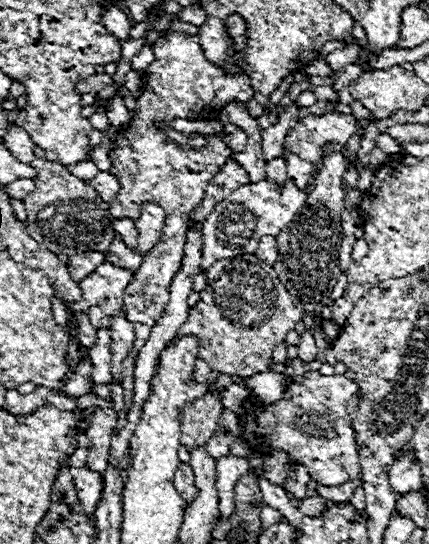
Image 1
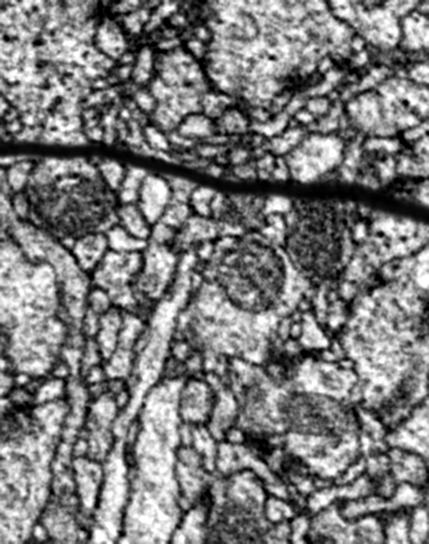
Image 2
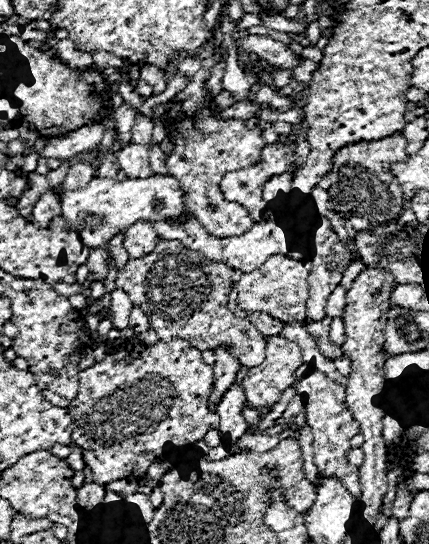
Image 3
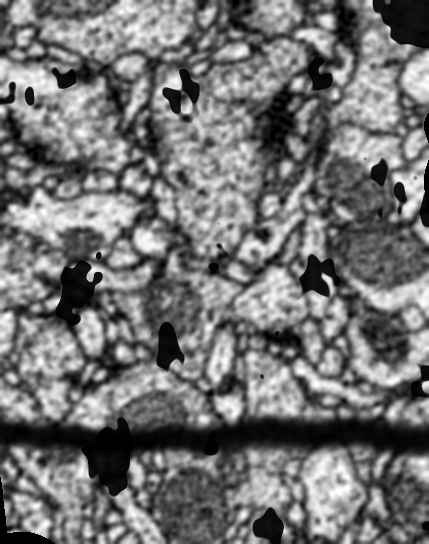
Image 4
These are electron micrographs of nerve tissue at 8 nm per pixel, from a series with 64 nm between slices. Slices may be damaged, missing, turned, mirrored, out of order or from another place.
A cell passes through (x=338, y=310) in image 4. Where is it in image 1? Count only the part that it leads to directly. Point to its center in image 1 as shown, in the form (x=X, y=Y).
(x=97, y=317)

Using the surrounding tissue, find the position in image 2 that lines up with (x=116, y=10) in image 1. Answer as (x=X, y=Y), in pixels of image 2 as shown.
(x=113, y=27)

